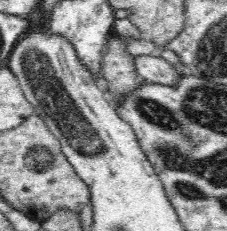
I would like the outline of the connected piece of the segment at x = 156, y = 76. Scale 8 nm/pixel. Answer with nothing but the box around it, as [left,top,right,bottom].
[132,55,178,85]

